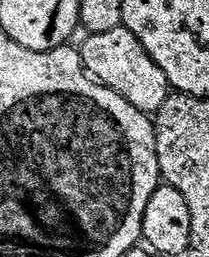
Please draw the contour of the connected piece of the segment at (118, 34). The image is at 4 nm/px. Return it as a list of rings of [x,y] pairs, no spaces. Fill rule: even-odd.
[[[122,25],[106,31],[106,33],[89,34],[84,37],[84,43],[80,45],[80,53],[82,57],[86,57],[88,65],[110,85],[118,87],[123,97],[129,102],[132,97],[136,97],[136,101],[132,102],[132,106],[138,107],[139,110],[152,115],[159,112],[170,97],[170,86],[167,81],[167,75],[162,71],[159,65],[150,58],[144,45],[140,43],[138,37]],[[144,73],[152,73],[152,77],[156,77],[156,81],[160,81],[160,93],[152,93],[152,89],[156,89],[156,81],[144,81]],[[124,81],[128,81],[128,85],[132,85],[132,81],[136,81],[136,89],[140,89],[140,93],[128,93],[128,89],[124,89]]]

